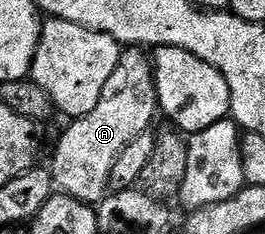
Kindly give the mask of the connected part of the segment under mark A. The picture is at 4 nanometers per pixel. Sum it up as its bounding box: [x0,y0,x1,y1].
[52,49,160,205]

